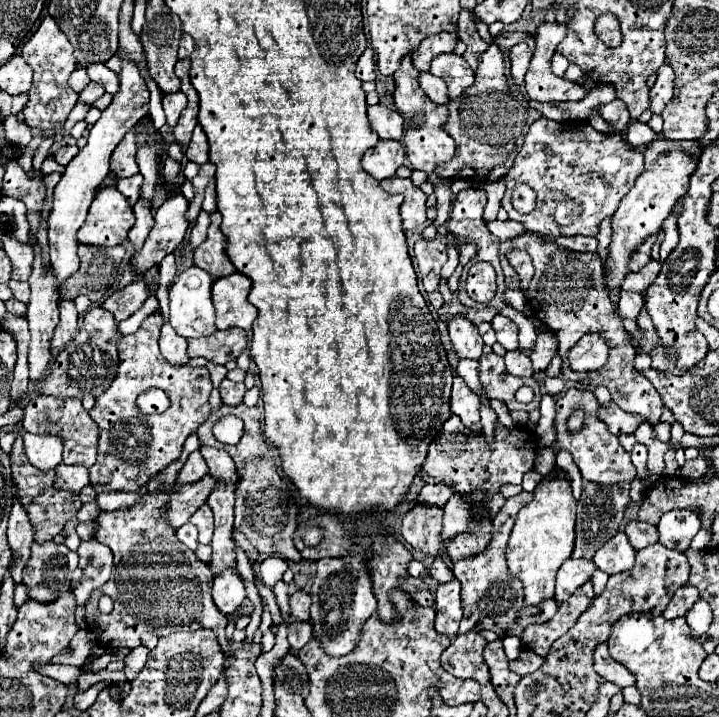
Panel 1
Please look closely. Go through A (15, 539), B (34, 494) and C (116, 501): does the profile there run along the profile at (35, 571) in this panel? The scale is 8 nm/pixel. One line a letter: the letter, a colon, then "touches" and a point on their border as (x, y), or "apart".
A: touches (26, 562)
B: touches (43, 542)
C: apart

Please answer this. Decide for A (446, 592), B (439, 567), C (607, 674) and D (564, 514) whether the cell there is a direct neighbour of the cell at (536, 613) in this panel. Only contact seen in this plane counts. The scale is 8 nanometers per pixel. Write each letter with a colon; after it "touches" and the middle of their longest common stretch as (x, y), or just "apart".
A: touches (461, 603)
B: touches (451, 570)
C: apart
D: touches (507, 563)

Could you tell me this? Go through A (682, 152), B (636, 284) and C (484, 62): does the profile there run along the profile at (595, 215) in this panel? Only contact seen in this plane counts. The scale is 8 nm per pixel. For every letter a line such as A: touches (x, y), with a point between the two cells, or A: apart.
A: touches (633, 183)
B: apart
C: touches (517, 152)

